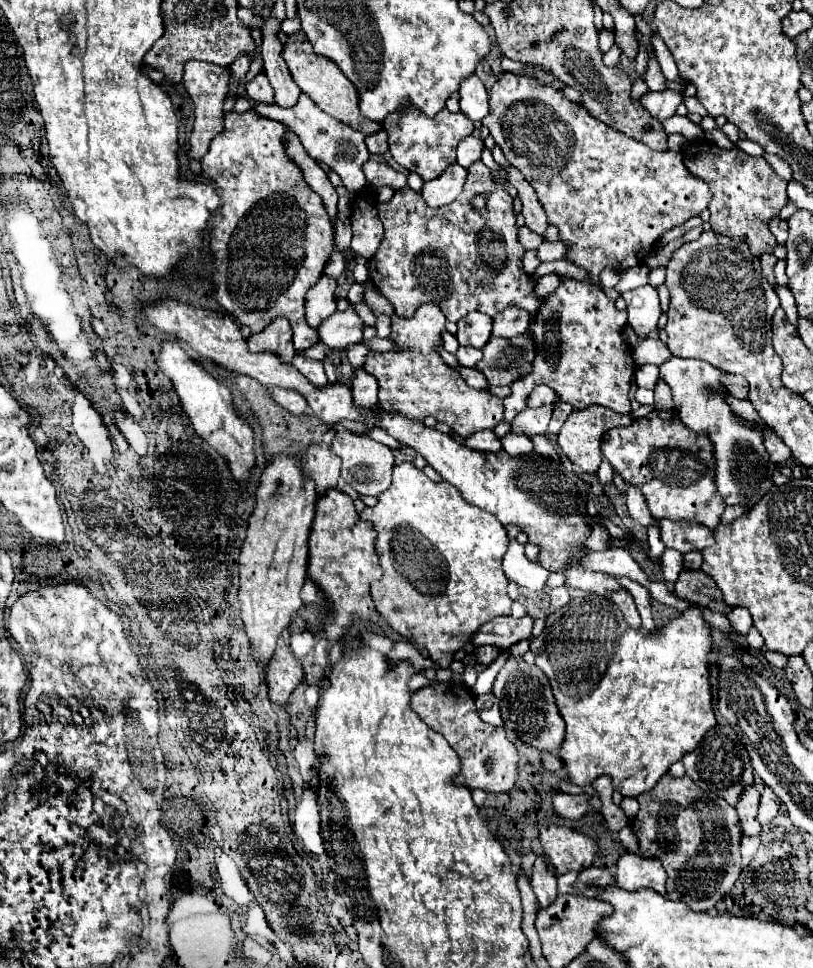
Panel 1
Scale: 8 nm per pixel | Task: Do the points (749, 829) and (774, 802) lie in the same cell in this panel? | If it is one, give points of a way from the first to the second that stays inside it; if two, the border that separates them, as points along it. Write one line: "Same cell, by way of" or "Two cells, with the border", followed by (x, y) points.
Two cells, with the border (762, 789), (759, 807), (757, 810), (757, 820), (762, 825)

